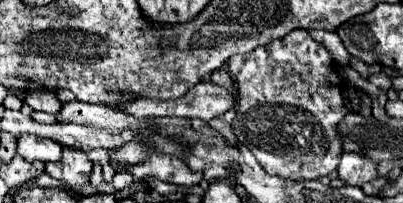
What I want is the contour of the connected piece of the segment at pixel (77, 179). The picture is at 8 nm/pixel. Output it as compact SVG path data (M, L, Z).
M62 156L58 162L46 162L46 174L66 182L68 186L86 184L90 178L92 162L88 156Z

